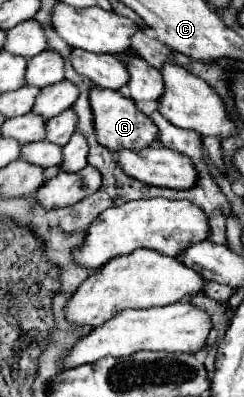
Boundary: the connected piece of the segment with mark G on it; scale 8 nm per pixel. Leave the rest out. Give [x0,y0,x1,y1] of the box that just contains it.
[91,88,159,152]

